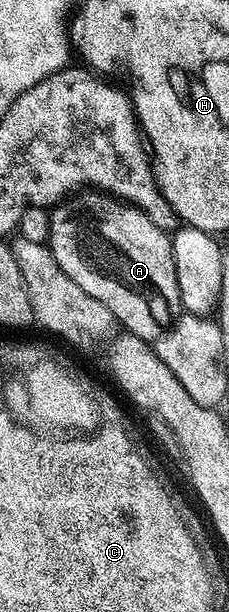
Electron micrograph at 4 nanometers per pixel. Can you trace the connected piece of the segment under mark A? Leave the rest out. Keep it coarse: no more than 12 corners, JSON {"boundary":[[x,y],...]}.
{"boundary":[[102,192],[50,211],[61,272],[154,344],[183,310],[172,235]]}

